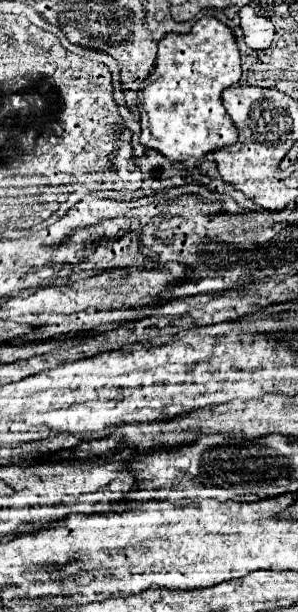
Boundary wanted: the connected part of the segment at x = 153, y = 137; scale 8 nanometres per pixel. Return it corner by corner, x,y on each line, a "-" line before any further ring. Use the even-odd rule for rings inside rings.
201,17
187,35
175,35
175,33
167,35
163,41
159,41
155,73
147,79
147,83
143,81
139,89
141,145
159,151
169,161
187,161
189,157
201,159
211,151
237,143
237,129
221,103
221,91
239,83
239,79
241,79
239,47
235,43
231,29
221,21
217,21
215,17

